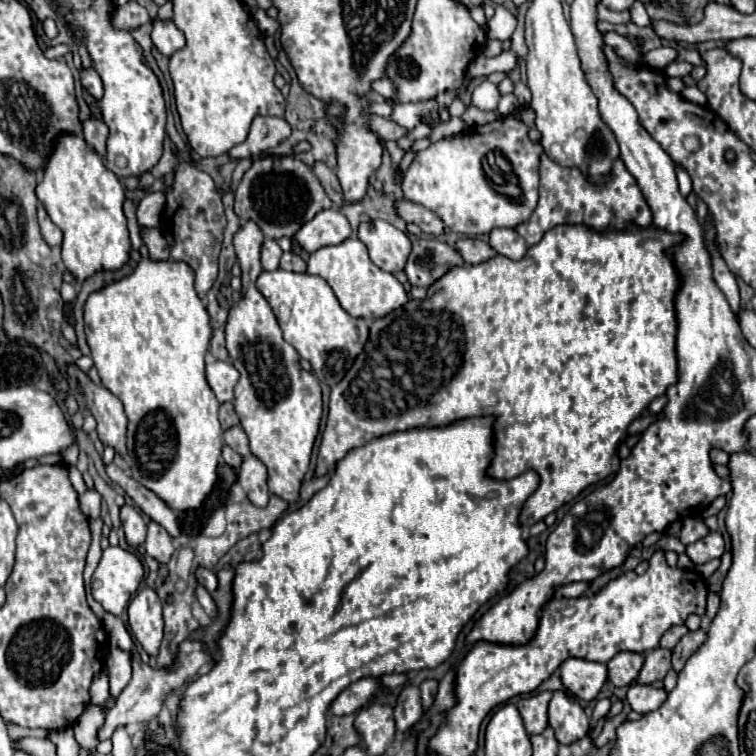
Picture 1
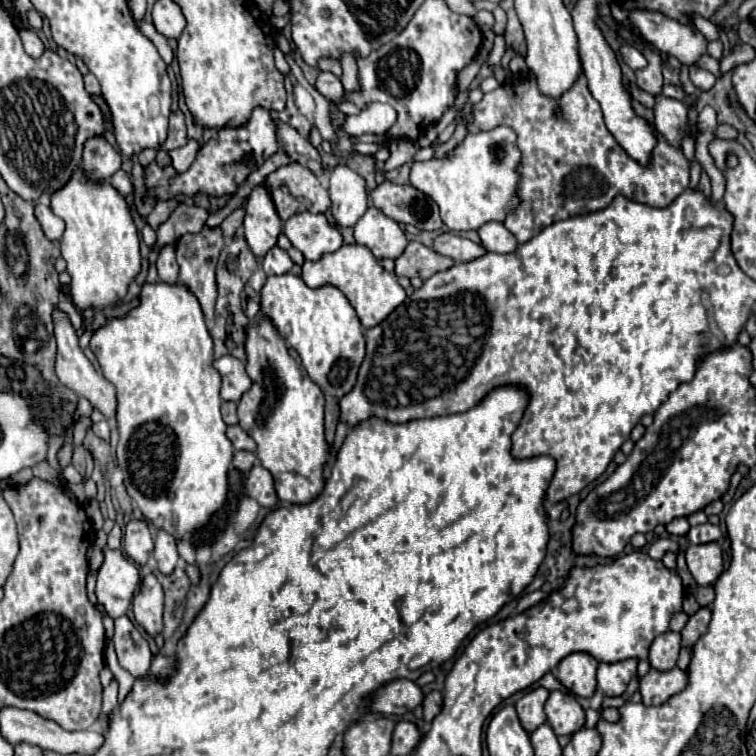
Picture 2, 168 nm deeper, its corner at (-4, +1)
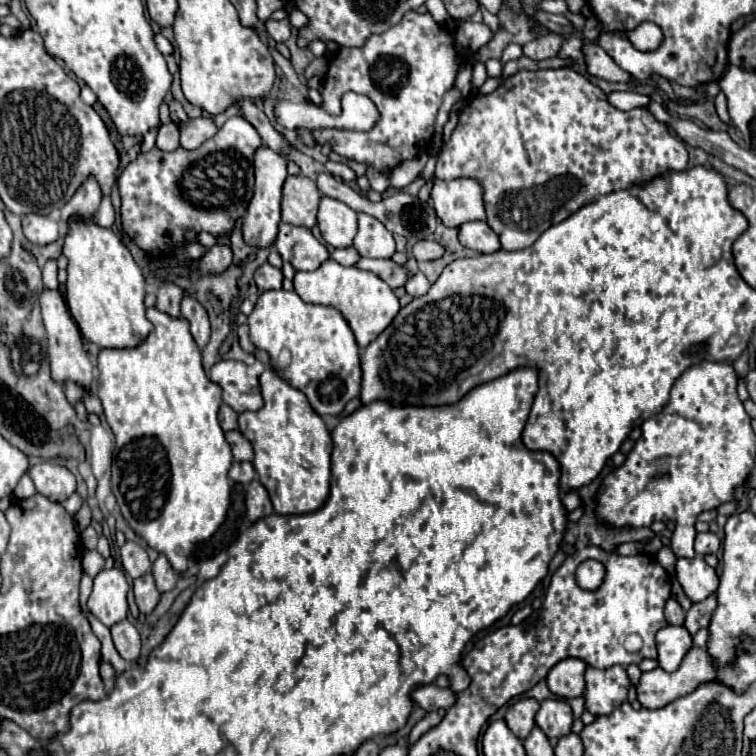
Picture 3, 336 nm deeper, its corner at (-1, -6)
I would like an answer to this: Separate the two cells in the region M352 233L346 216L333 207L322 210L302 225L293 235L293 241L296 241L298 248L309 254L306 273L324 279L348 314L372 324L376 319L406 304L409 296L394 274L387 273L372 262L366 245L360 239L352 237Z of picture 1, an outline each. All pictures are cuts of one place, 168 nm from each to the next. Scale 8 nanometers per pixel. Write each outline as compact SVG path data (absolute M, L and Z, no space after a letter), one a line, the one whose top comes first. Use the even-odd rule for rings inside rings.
M333 207L322 210L311 221L302 225L293 235L293 241L296 241L298 248L312 254L322 247L343 243L352 237L352 233L346 216Z
M351 237L338 245L326 246L309 254L306 273L324 279L343 309L352 317L364 319L372 324L376 319L388 315L409 301L407 292L394 274L387 273L370 259L368 248L360 239Z

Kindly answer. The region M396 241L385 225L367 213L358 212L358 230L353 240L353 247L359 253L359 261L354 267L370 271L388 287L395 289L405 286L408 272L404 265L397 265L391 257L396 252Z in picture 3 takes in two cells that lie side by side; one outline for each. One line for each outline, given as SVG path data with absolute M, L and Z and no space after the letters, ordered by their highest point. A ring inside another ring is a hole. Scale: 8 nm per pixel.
M358 212L358 230L353 247L360 257L389 259L396 252L396 241L385 225L367 213Z
M360 257L354 267L362 269L363 271L370 271L372 275L376 275L383 282L387 283L388 287L395 289L397 287L405 286L408 281L408 272L404 265L397 265L391 258L389 259L375 259L368 257Z

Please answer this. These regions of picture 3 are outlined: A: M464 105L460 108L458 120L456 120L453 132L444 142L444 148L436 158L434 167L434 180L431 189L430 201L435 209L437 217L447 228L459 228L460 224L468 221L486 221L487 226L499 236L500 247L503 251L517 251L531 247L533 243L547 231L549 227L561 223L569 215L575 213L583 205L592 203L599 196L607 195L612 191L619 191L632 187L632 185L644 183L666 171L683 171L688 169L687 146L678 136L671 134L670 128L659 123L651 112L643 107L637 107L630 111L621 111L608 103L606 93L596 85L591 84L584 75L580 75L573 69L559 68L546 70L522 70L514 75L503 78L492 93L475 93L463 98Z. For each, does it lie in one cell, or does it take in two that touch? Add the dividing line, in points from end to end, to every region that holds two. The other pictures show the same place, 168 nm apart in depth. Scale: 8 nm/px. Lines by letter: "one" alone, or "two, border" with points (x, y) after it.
A: two, border (434, 178), (473, 178), (482, 189), (482, 201), (486, 220)

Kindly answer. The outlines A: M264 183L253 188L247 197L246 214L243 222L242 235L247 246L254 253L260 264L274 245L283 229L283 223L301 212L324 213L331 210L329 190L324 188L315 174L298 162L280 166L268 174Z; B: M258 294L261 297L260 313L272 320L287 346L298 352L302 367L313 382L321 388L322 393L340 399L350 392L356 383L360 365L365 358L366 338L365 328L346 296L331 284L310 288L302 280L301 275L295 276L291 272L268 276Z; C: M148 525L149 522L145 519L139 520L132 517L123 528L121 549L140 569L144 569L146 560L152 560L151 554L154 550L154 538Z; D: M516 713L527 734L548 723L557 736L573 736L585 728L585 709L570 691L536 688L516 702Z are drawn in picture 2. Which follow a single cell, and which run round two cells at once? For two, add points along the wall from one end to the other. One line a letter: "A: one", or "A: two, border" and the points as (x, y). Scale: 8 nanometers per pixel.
A: two, border (264, 183), (278, 219), (282, 223)
B: one
C: one
D: two, border (550, 691), (543, 705), (547, 722)

